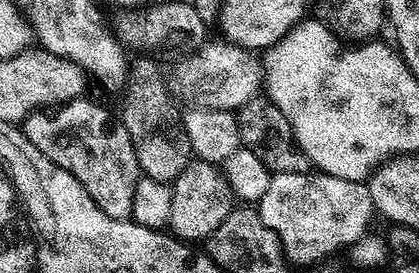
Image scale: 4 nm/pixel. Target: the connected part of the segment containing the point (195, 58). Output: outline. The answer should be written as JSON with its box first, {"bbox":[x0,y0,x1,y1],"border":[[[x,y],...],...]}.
{"bbox":[178,40,264,111],"border":[[[208,40],[201,49],[188,55],[179,66],[178,93],[188,98],[191,106],[205,106],[214,110],[238,111],[264,89],[263,63],[260,55],[226,40]]]}

